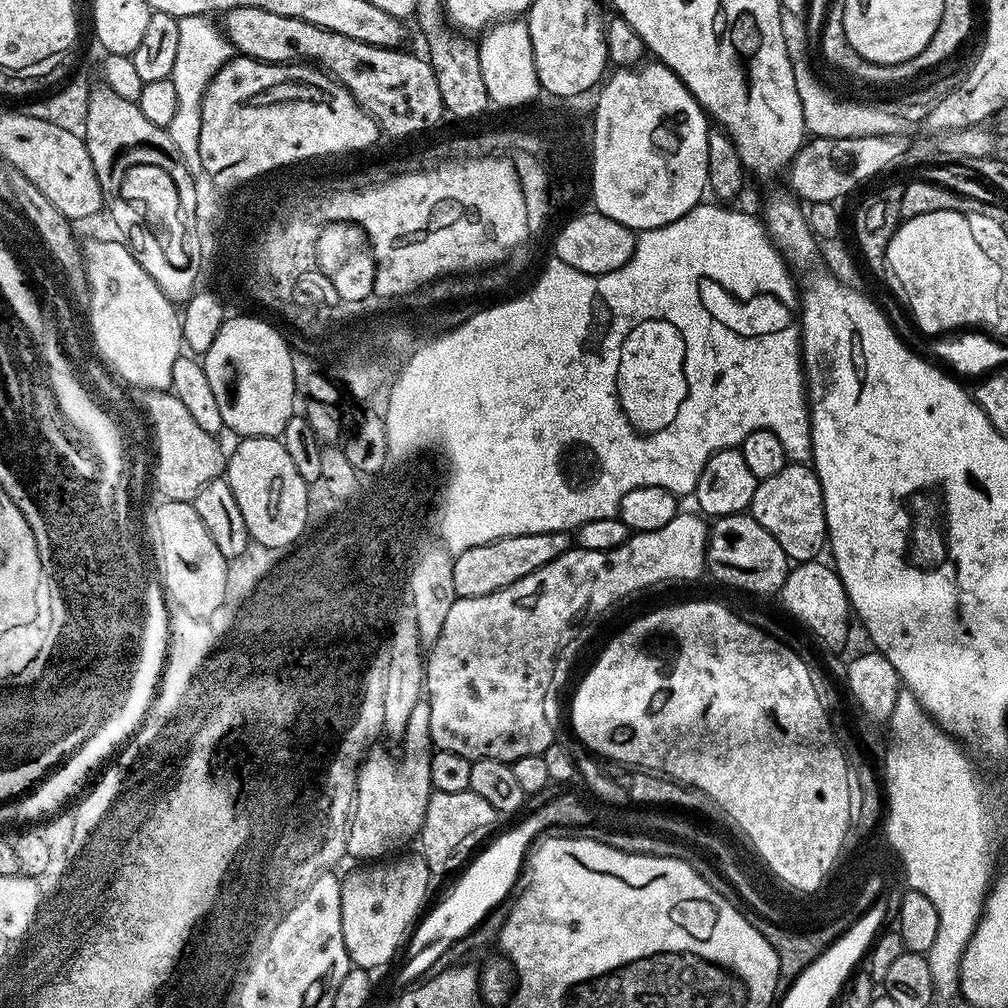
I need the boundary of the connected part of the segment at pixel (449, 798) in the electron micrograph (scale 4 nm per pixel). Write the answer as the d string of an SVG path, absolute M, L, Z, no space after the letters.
M470 790L458 794L433 791L418 837L418 852L427 862L429 873L452 872L467 865L473 853L497 831L496 820L498 813L494 806Z

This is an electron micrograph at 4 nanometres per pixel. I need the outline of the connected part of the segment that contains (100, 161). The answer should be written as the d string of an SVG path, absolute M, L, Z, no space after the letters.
M107 86L99 87L93 87L88 93L88 109L84 111L82 125L82 139L90 154L90 162L94 162L98 182L108 186L112 179L112 183L117 179L121 170L133 164L171 165L174 149L168 137L168 128L146 122L146 114L142 114L137 101L119 97Z

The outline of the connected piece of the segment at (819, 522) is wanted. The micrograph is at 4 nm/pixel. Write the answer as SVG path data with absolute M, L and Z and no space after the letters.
M790 462L774 478L766 478L759 481L754 490L754 498L750 515L770 534L774 534L774 542L782 546L782 550L787 554L789 561L803 562L817 559L825 551L828 543L828 527L826 526L826 514L824 513L824 499L822 498L822 486L816 477L816 469L804 462Z

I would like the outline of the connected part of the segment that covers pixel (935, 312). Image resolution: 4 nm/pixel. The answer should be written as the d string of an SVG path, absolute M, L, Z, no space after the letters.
M938 210L934 214L918 214L918 218L901 222L888 244L886 268L887 271L892 271L901 290L908 295L908 308L912 311L917 326L924 332L948 334L953 331L951 328L960 330L964 328L963 324L992 324L1002 316L1002 309L996 304L996 263L993 263L990 255L977 247L977 239L973 237L973 231L968 229L960 212Z

